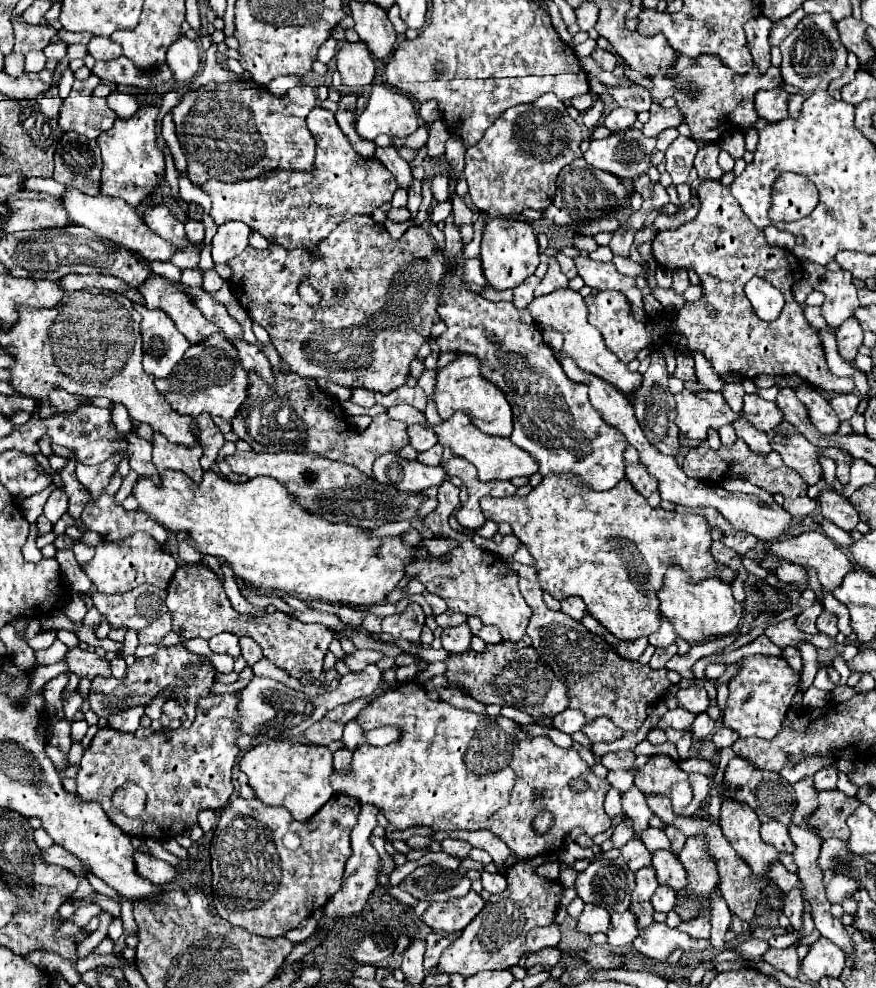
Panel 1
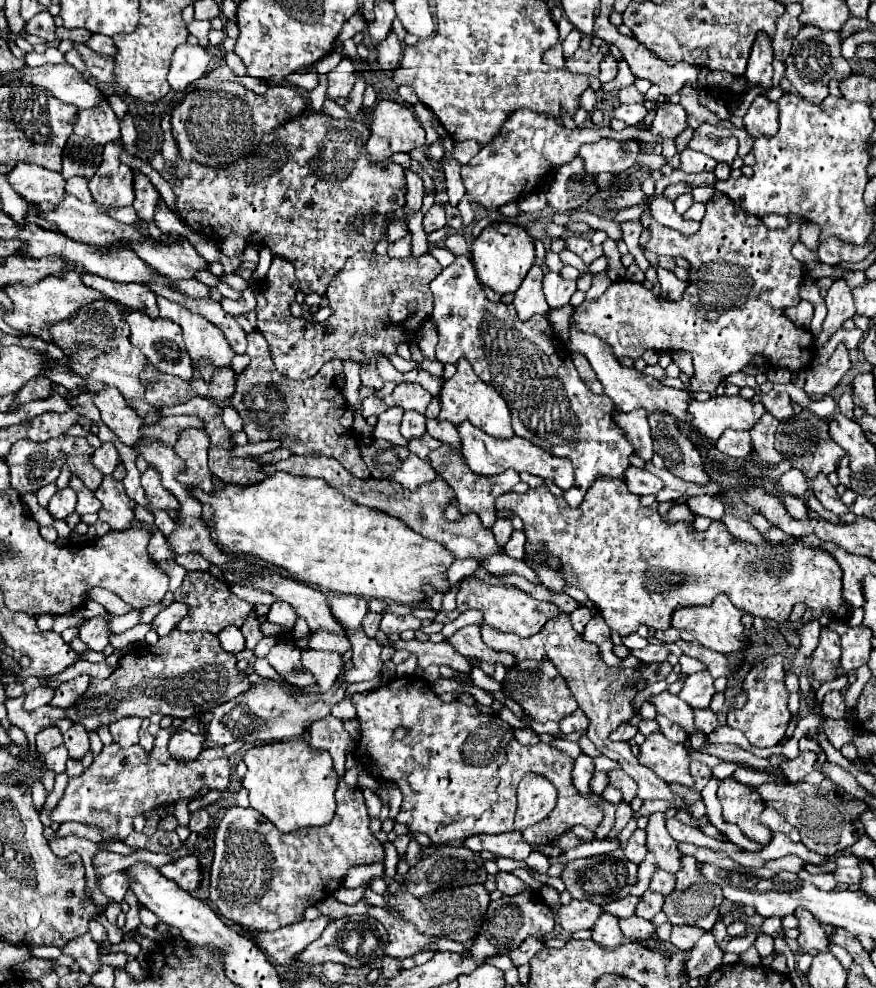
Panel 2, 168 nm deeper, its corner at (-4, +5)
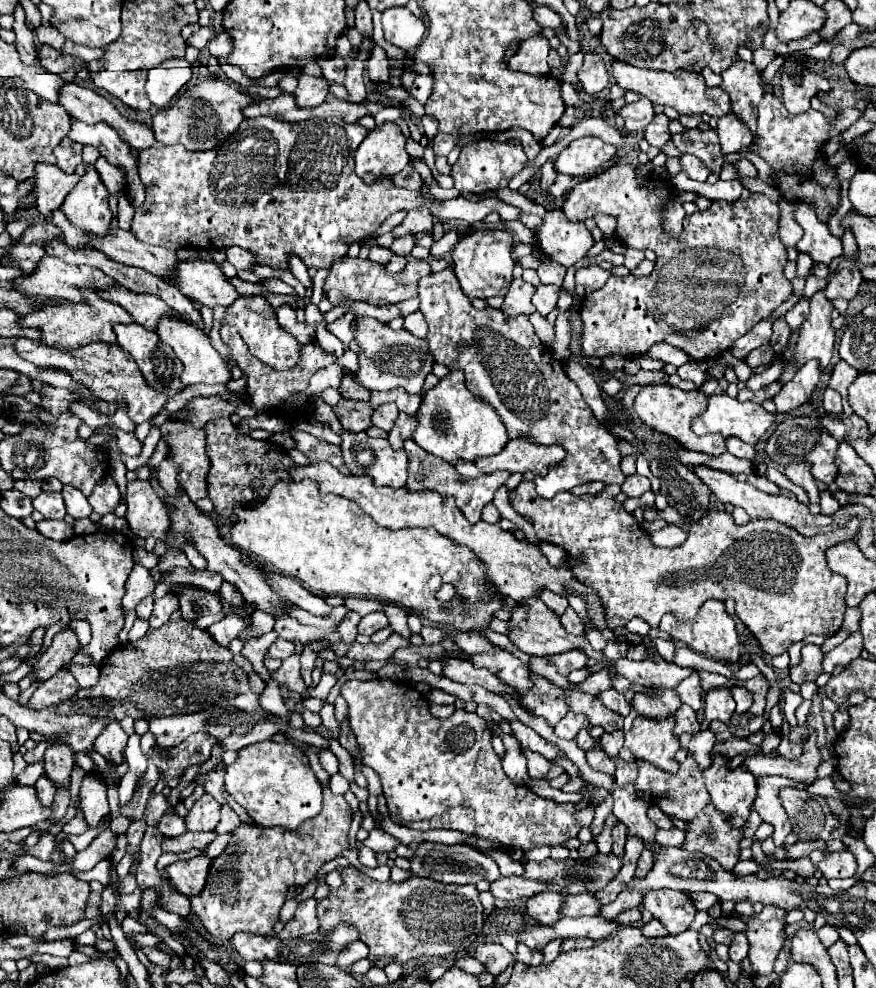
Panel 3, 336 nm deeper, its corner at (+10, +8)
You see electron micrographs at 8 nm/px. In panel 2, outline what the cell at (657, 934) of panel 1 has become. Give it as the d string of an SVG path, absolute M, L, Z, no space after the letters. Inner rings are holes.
M637 916L619 920L619 928L621 928L623 936L629 938L629 940L647 940L655 932L655 926L649 920L643 920L643 918L637 918Z

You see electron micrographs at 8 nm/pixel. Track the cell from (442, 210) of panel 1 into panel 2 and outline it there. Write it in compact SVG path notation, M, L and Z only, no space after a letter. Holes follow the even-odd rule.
M433 204L431 210L425 214L423 218L423 230L427 234L435 232L435 230L441 230L445 226L445 212L443 212L443 206L441 204Z

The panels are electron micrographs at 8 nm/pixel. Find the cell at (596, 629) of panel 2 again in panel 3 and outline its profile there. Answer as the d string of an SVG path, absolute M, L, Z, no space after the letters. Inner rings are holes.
M571 649L571 651L565 651L565 653L553 655L551 661L557 665L559 673L569 675L573 669L583 669L587 665L589 657L587 657L587 653L583 649Z

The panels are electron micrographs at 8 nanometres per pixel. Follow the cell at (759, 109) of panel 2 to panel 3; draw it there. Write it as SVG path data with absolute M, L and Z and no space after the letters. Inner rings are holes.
M727 113L725 117L719 119L717 133L719 133L723 153L735 153L741 147L753 143L753 133L735 113Z

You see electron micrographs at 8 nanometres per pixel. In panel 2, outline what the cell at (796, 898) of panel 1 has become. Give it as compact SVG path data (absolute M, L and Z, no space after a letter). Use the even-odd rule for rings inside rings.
M799 908L795 912L795 916L799 918L799 944L805 950L829 950L829 938L823 932L823 926L811 916L811 912L805 912L803 908Z

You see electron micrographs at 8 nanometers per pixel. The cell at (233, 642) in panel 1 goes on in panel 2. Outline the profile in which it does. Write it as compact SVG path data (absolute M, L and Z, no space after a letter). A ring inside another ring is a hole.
M227 626L217 636L219 636L219 642L221 642L223 650L233 652L233 654L245 650L245 638L243 638L243 634L241 634L241 630L237 626Z

